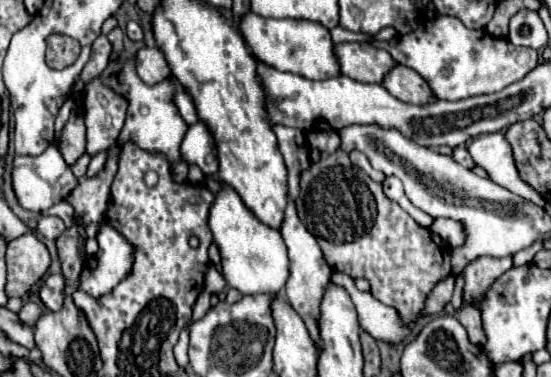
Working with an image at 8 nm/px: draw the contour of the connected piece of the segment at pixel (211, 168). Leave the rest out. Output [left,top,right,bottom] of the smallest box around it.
[180,122,218,176]

